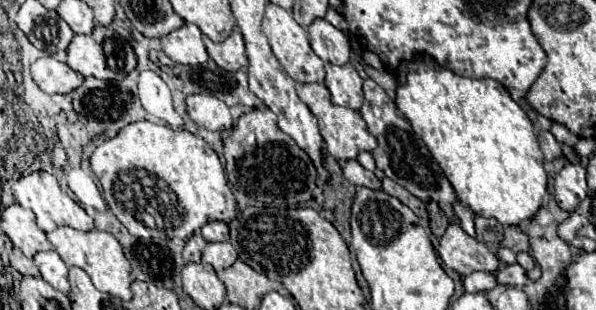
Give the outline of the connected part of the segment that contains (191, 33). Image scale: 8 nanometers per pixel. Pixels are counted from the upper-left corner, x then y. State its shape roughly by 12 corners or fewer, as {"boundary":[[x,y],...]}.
{"boundary":[[185,24],[161,38],[163,52],[177,64],[209,60],[203,34]]}

